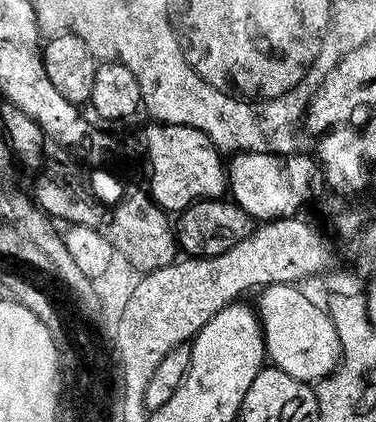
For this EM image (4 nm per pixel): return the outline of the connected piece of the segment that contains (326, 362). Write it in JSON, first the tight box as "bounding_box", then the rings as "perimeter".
{"bounding_box":[256,284,341,382],"perimeter":[[[270,284],[257,293],[256,311],[262,326],[262,341],[266,343],[269,363],[292,374],[292,378],[317,382],[329,376],[341,355],[336,338],[336,326],[321,303],[313,304],[294,284]]]}

